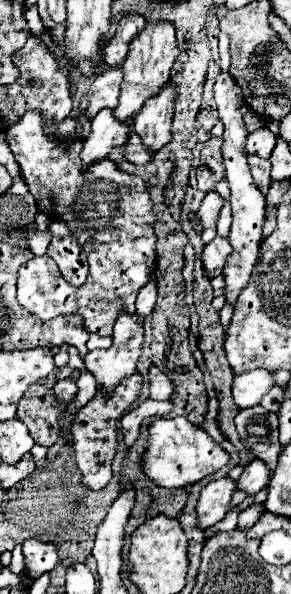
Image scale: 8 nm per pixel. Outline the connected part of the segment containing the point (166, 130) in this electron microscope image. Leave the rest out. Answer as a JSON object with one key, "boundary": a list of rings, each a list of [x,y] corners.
{"boundary":[[[166,84],[160,94],[156,94],[134,118],[134,130],[142,138],[144,148],[150,152],[158,152],[162,146],[166,146],[172,126],[172,110],[174,110],[174,86]]]}

